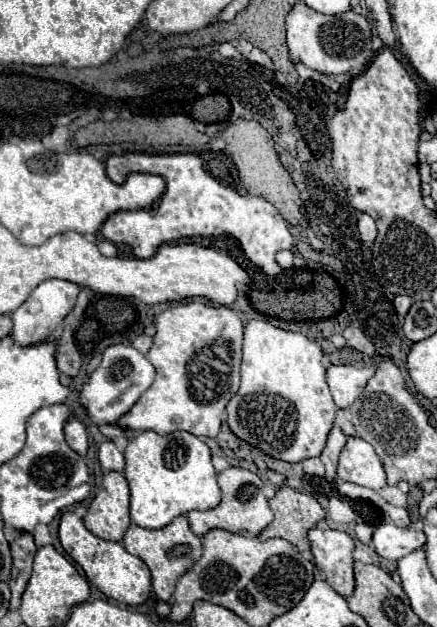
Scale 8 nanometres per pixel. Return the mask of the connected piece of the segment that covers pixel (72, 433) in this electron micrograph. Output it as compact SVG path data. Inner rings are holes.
M69 419L69 423L65 425L65 441L75 453L85 455L87 447L89 447L85 425L81 421L77 421L77 419Z

